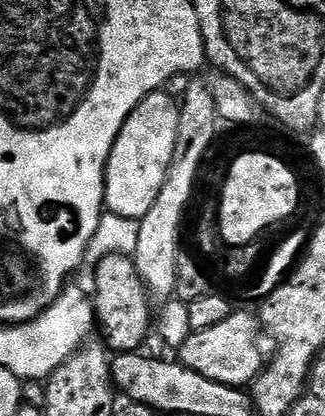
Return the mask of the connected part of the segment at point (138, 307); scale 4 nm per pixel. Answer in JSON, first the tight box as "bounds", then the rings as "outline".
{"bounds":[92,255,152,353],"outline":[[[110,255],[108,258],[104,258],[99,262],[94,268],[94,291],[92,287],[92,298],[94,300],[94,309],[96,312],[96,323],[97,326],[106,333],[106,336],[104,336],[104,341],[106,345],[110,348],[111,352],[114,353],[134,353],[139,350],[138,347],[141,345],[142,342],[146,339],[146,334],[151,334],[152,331],[152,325],[150,329],[150,303],[152,304],[152,296],[149,291],[146,289],[146,283],[144,280],[140,277],[140,273],[138,272],[138,269],[136,265],[134,264],[133,258],[128,255]]]}

